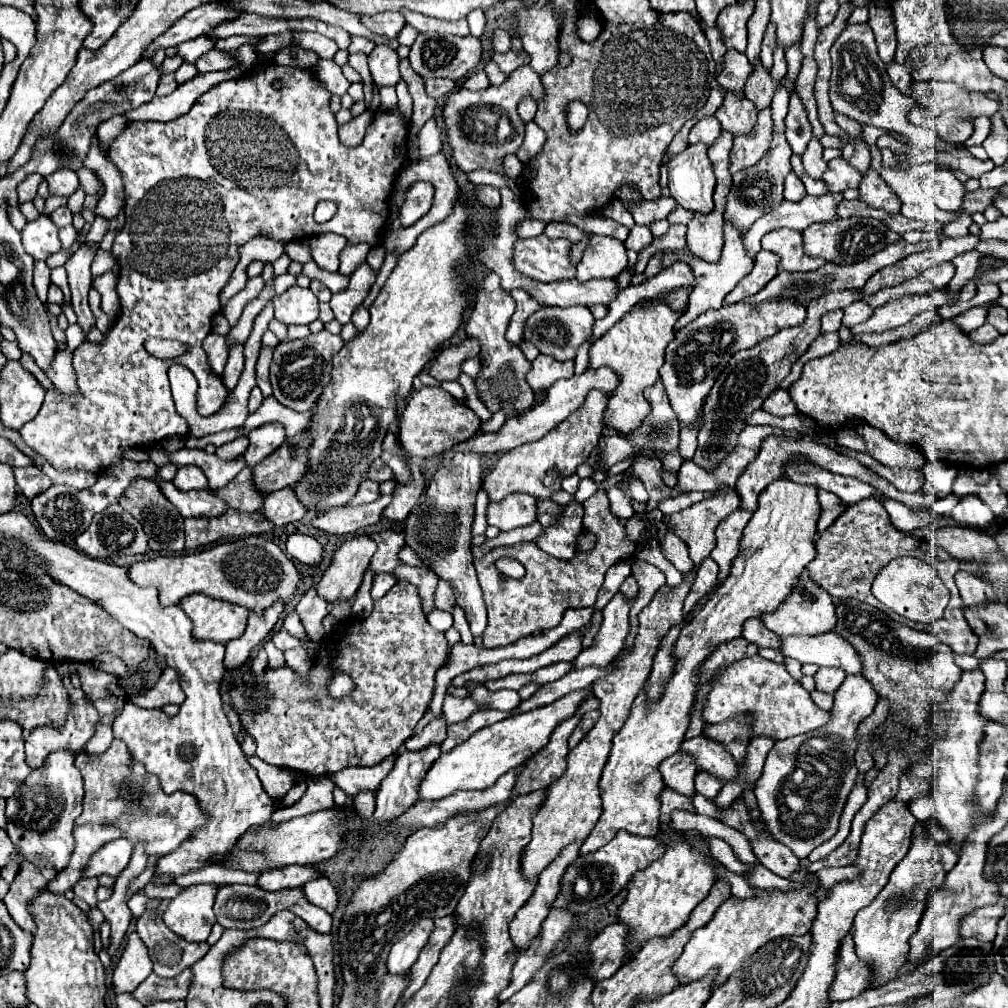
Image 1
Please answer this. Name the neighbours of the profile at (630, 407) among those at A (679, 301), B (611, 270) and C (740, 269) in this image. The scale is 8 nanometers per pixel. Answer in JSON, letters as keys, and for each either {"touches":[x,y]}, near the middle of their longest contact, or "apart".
{"A":{"touches":[670,305]},"B":"apart","C":{"touches":[677,320]}}

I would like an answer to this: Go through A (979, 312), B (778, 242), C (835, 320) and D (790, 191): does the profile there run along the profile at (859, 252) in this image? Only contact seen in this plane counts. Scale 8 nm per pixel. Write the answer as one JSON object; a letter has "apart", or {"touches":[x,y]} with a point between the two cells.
{"A":"apart","B":{"touches":[810,255]},"C":"apart","D":"apart"}

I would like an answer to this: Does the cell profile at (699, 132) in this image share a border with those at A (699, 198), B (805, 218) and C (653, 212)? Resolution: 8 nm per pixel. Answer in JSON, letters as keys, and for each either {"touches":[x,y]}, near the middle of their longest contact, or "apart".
{"A":{"touches":[700,141]},"B":"apart","C":"apart"}

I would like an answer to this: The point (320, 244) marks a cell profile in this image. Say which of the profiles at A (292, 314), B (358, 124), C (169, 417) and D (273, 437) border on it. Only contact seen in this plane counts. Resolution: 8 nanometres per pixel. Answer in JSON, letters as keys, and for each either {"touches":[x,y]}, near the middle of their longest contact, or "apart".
{"A":"apart","B":"apart","C":{"touches":[330,232]},"D":"apart"}

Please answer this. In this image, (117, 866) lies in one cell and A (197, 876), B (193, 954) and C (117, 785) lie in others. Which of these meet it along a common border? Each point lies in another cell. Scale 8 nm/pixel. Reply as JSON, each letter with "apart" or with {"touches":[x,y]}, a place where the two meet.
{"A":"apart","B":"apart","C":{"touches":[128,840]}}

